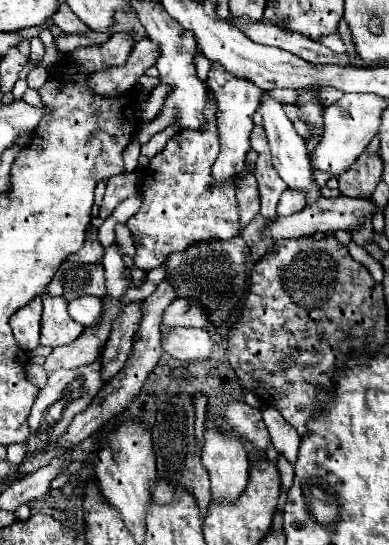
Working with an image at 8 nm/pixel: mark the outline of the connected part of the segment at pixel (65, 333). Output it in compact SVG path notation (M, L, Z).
M43 296L43 318L41 318L41 346L63 346L73 342L83 332L83 326L71 320L67 314L67 302L63 298Z

